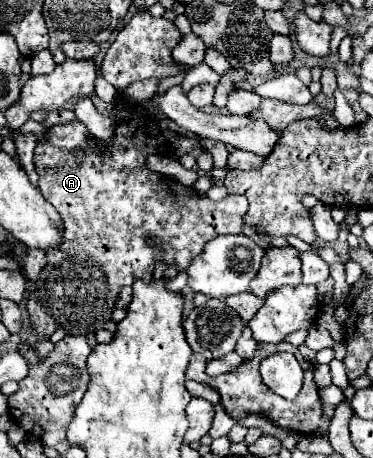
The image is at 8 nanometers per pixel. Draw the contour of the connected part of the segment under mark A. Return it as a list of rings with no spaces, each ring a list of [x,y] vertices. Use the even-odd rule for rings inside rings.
[[[148,114],[128,116],[128,120],[120,122],[114,130],[112,142],[98,144],[106,156],[94,154],[88,144],[86,136],[88,130],[80,122],[54,126],[46,132],[46,144],[36,146],[36,172],[40,176],[38,188],[42,196],[58,210],[64,222],[64,244],[60,250],[46,252],[46,268],[38,278],[36,286],[30,288],[28,300],[28,314],[34,324],[38,336],[50,336],[56,328],[66,330],[66,334],[88,334],[94,330],[104,328],[110,322],[110,314],[114,310],[114,302],[122,286],[132,284],[136,278],[144,282],[152,280],[154,260],[160,256],[168,262],[184,270],[188,268],[190,260],[204,248],[208,240],[218,234],[240,234],[242,232],[242,218],[248,210],[246,196],[228,194],[222,202],[212,202],[204,194],[194,192],[192,188],[164,176],[156,174],[146,168],[148,154],[170,152],[166,148],[166,138],[160,132],[160,126]],[[74,148],[84,148],[88,154],[86,158],[76,158],[70,154]],[[146,236],[154,236],[162,244],[162,254],[146,244]]]

